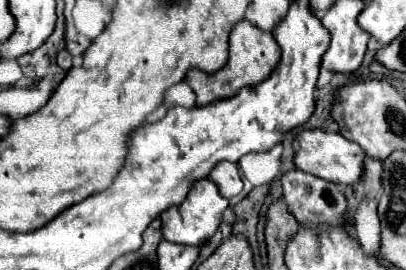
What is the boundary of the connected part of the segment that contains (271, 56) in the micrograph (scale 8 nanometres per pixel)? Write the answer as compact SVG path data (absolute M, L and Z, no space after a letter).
M241 20L235 24L235 28L231 32L227 64L221 70L217 70L215 74L203 74L199 70L189 70L185 74L185 82L197 94L197 106L207 106L215 100L235 96L243 86L253 86L253 84L263 82L273 72L279 58L281 58L281 50L279 50L279 44L275 42L273 34L263 32L261 28L255 28L249 20Z

